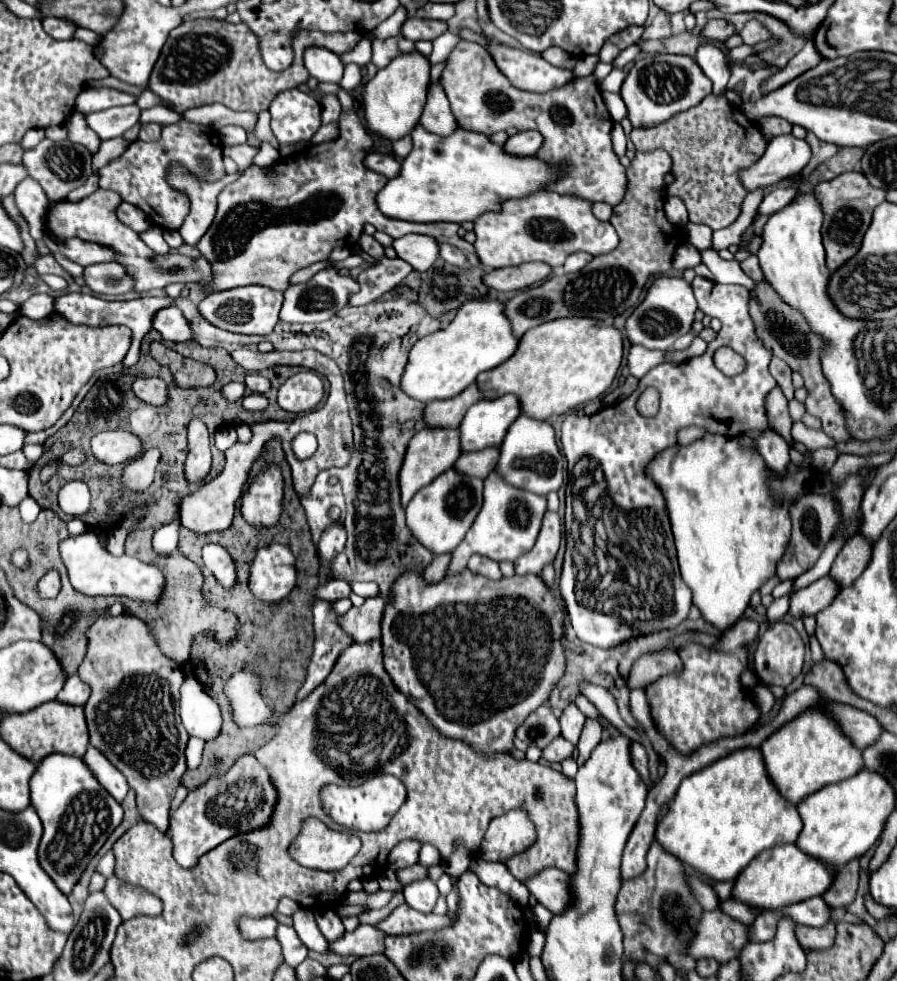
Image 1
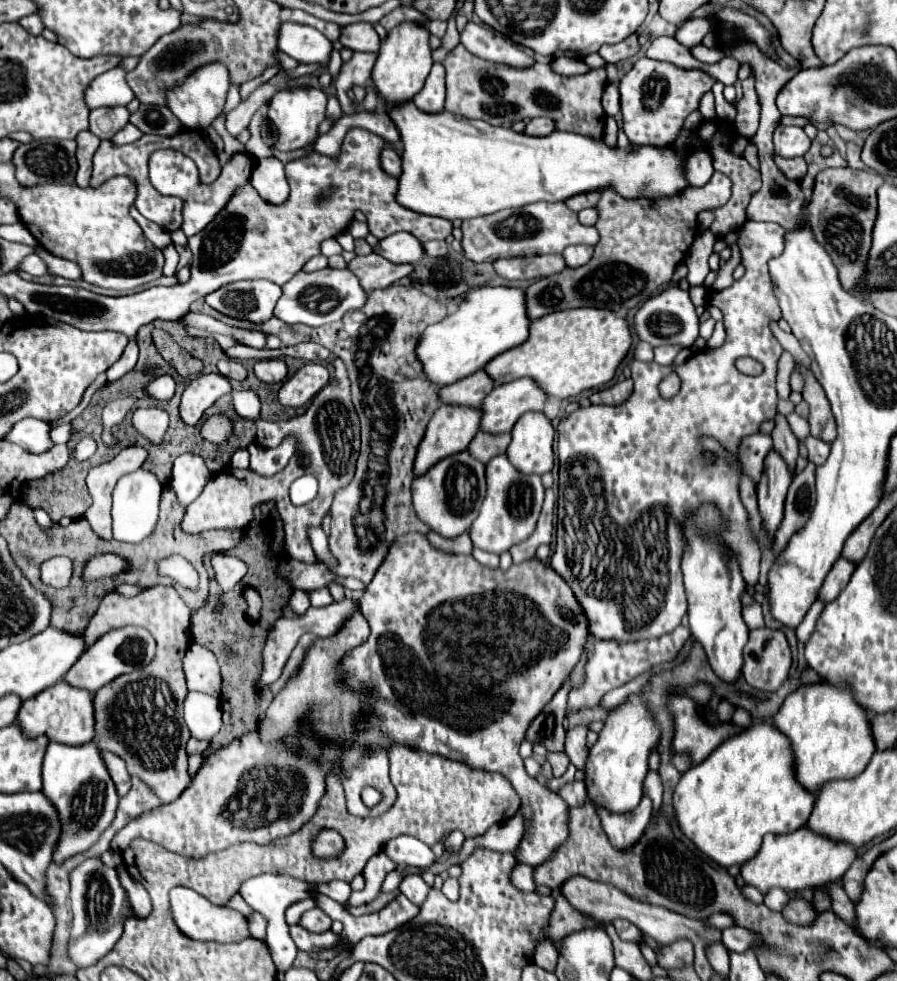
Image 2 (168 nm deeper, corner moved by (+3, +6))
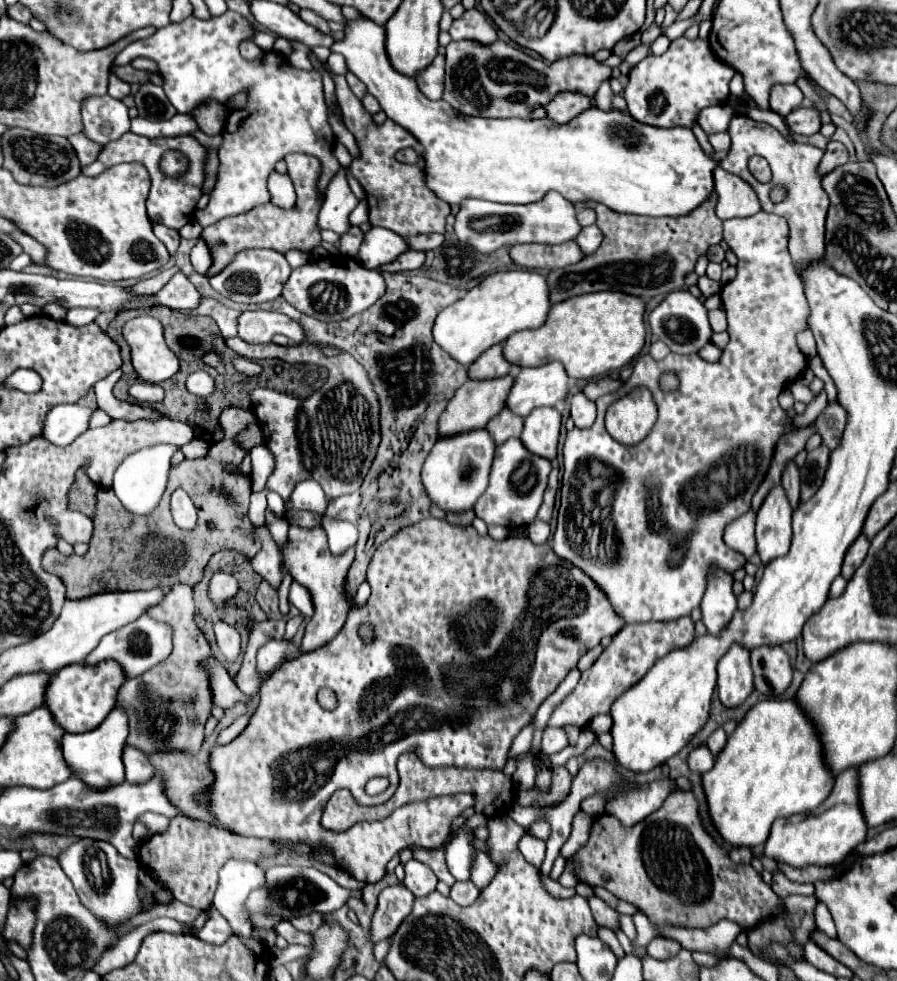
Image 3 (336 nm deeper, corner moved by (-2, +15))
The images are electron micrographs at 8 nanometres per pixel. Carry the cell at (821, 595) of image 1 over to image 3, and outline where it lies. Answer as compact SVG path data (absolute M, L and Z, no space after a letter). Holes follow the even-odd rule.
M859 536L851 544L851 548L845 554L845 562L843 562L843 570L841 570L841 576L845 580L849 580L853 576L853 572L859 568L859 564L865 560L867 550L869 550L869 538L867 536Z

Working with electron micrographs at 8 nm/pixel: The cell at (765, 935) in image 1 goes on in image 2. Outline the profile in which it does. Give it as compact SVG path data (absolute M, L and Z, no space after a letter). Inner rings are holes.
M728 927L722 931L722 943L730 951L748 951L752 945L758 945L760 941L762 937L758 937L758 933L750 933L748 929Z

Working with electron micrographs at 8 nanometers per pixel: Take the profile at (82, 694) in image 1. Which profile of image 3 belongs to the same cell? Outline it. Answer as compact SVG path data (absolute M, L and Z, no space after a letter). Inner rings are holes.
M145 614L145 616L137 618L135 622L127 624L125 628L119 628L117 632L107 634L99 642L99 646L87 656L85 662L87 664L97 664L101 660L111 658L111 660L117 660L123 666L127 678L135 678L143 672L147 672L149 668L153 668L155 664L163 662L171 654L171 650L173 650L171 638L173 638L173 628L169 624L163 624L163 622L159 622L159 620Z

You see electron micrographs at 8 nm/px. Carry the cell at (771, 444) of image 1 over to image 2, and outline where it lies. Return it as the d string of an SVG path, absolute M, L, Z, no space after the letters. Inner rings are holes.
M770 451L764 459L764 475L756 489L762 523L770 531L770 537L782 521L784 497L790 487L790 481L792 481L792 473L790 473L790 469L786 469L786 461L782 461L778 457L778 453Z

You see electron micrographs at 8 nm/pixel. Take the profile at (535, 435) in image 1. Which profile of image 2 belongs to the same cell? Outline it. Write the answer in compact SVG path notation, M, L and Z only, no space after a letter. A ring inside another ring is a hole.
M524 413L514 429L508 445L508 459L520 473L550 473L554 467L554 427L544 413Z

